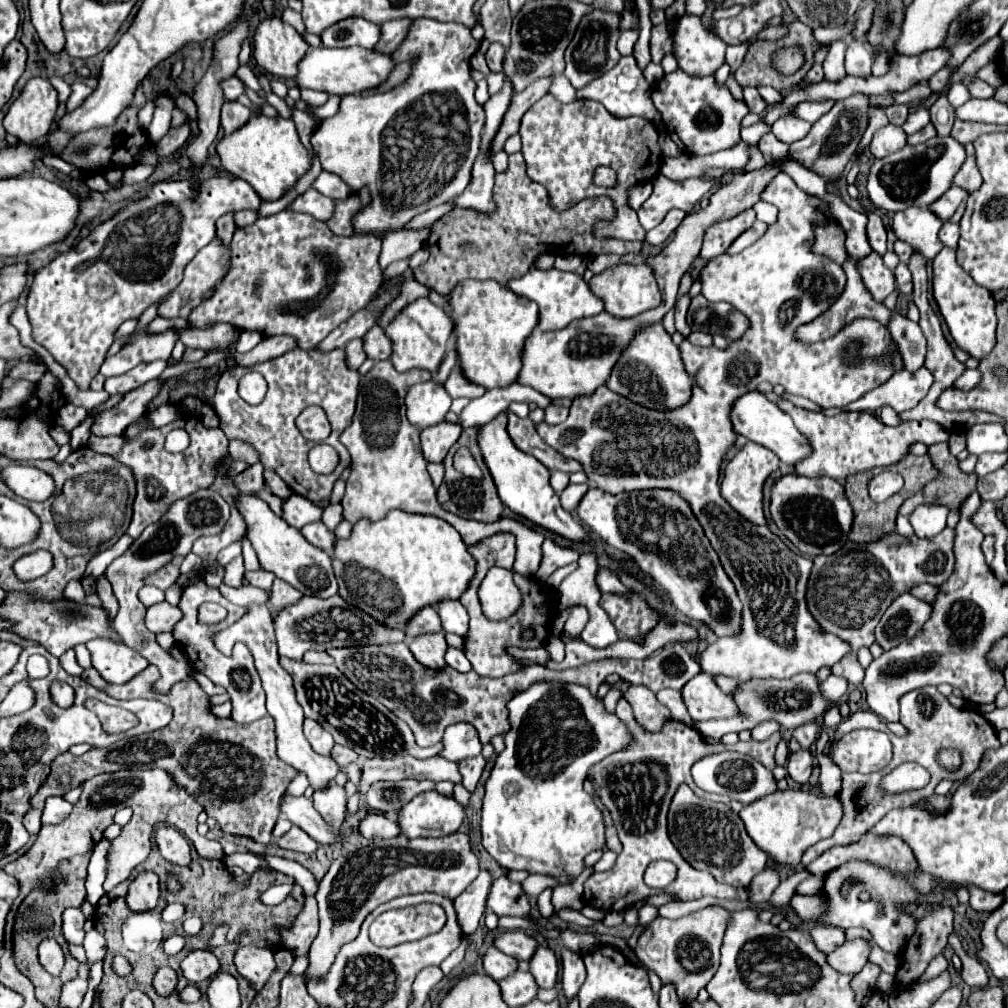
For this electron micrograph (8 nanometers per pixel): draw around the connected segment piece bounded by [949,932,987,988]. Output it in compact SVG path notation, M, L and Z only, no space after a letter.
M951 932L951 936L949 936L949 944L951 944L951 948L955 950L955 954L957 954L957 956L961 958L961 962L963 962L963 972L961 972L963 982L969 984L969 986L973 986L973 988L985 986L985 984L987 984L987 972L985 972L985 968L981 968L981 964L979 964L977 960L973 960L973 958L963 950L961 940L959 940L959 936L957 936L955 932Z

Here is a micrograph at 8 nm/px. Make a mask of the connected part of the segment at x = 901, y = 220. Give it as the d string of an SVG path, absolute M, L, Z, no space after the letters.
M907 208L893 216L893 232L899 240L905 240L915 252L921 252L925 260L931 260L941 248L939 230L941 218L929 212L929 208Z

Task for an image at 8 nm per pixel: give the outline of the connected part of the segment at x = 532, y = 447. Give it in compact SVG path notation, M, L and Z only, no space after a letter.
M507 412L507 414L509 414L507 432L509 432L513 444L515 444L519 450L523 450L523 452L535 456L535 458L537 458L543 466L547 466L551 472L553 472L553 470L561 470L561 472L571 474L571 472L581 472L581 470L583 470L577 460L567 458L567 456L561 456L559 452L555 452L553 448L549 448L549 446L541 440L541 436L537 434L537 426L535 426L529 418L521 420L521 418L517 418L513 412Z

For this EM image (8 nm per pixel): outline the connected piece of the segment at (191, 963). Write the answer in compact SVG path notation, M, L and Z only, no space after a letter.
M195 950L189 952L181 962L181 972L189 982L203 982L215 976L219 970L219 960L211 950Z

